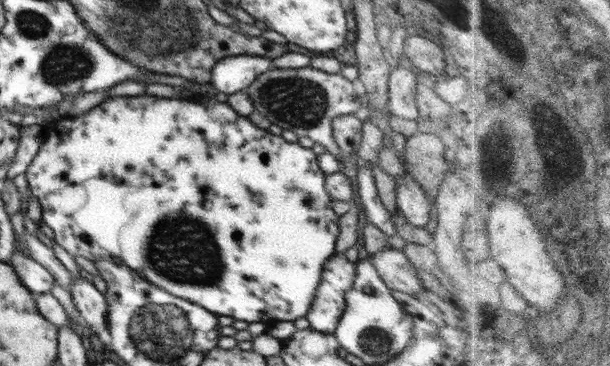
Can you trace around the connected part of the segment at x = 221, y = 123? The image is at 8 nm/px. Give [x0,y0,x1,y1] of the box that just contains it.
[26,95,340,322]

